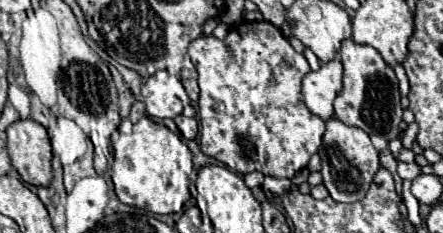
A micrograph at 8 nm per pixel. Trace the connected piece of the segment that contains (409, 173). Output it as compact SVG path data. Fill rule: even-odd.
M399 163L397 167L397 173L403 177L403 179L413 179L421 173L421 167L417 163Z

